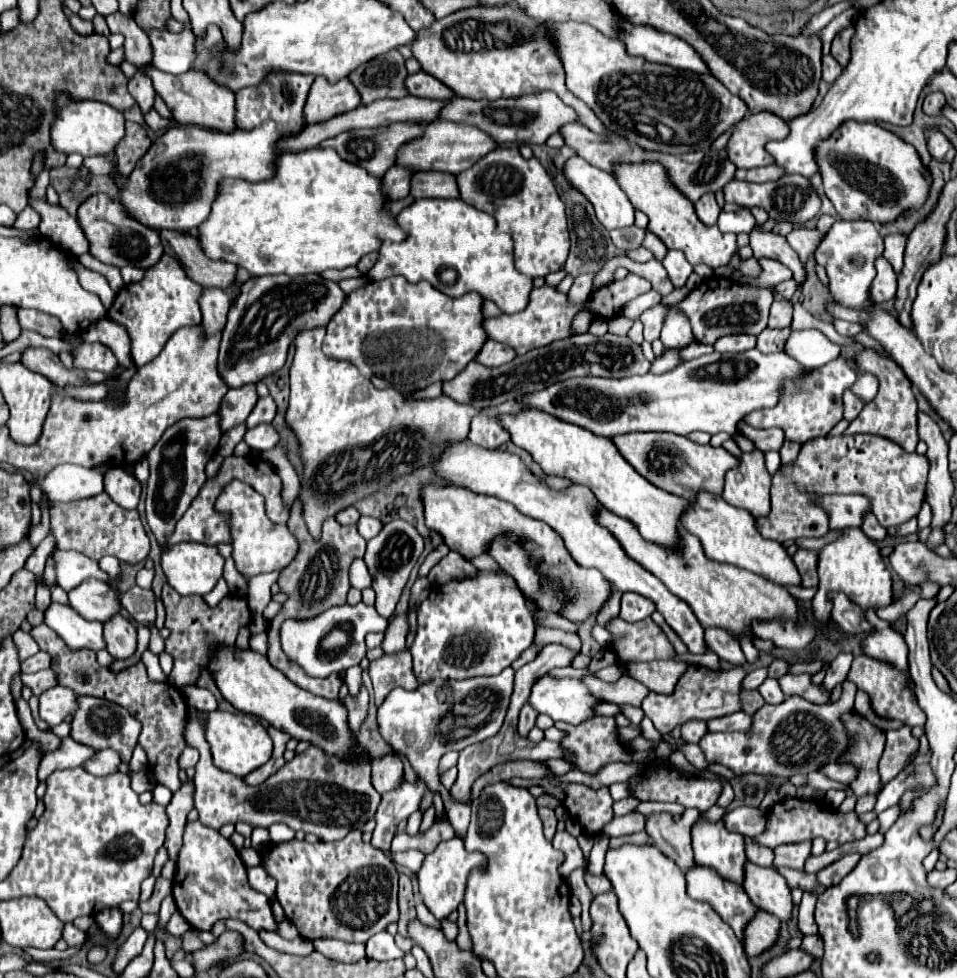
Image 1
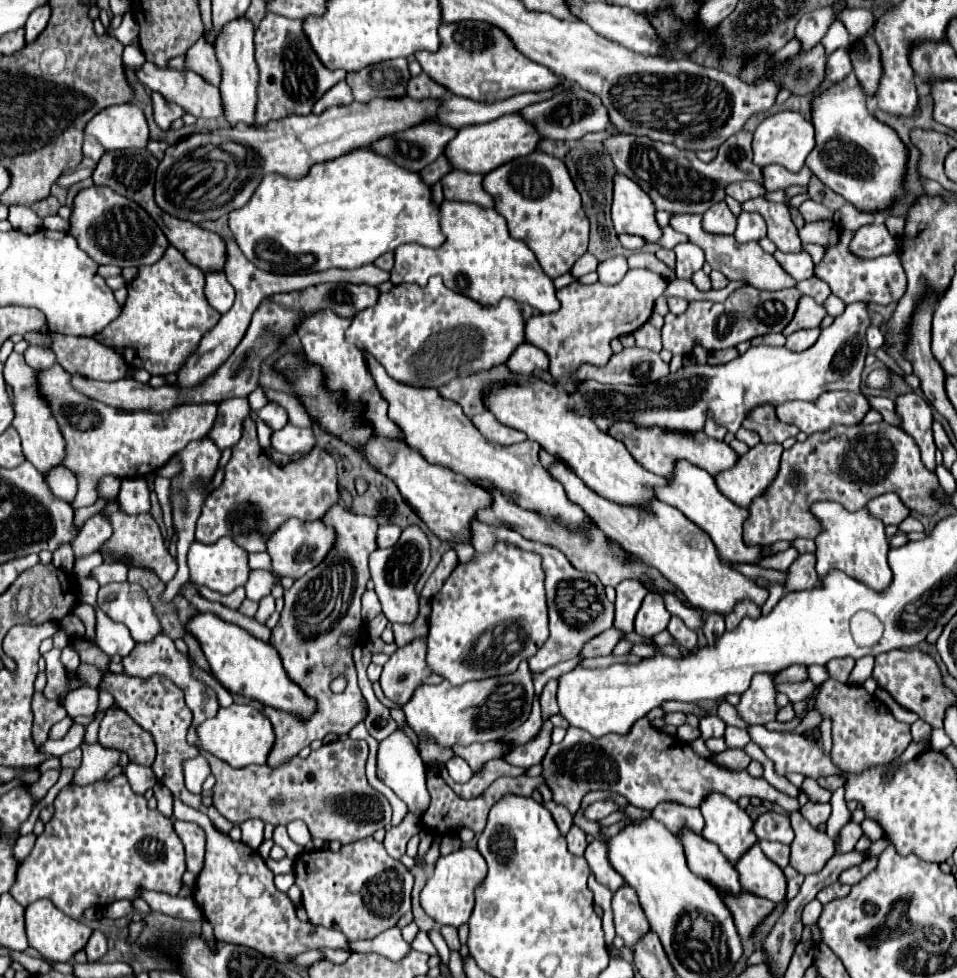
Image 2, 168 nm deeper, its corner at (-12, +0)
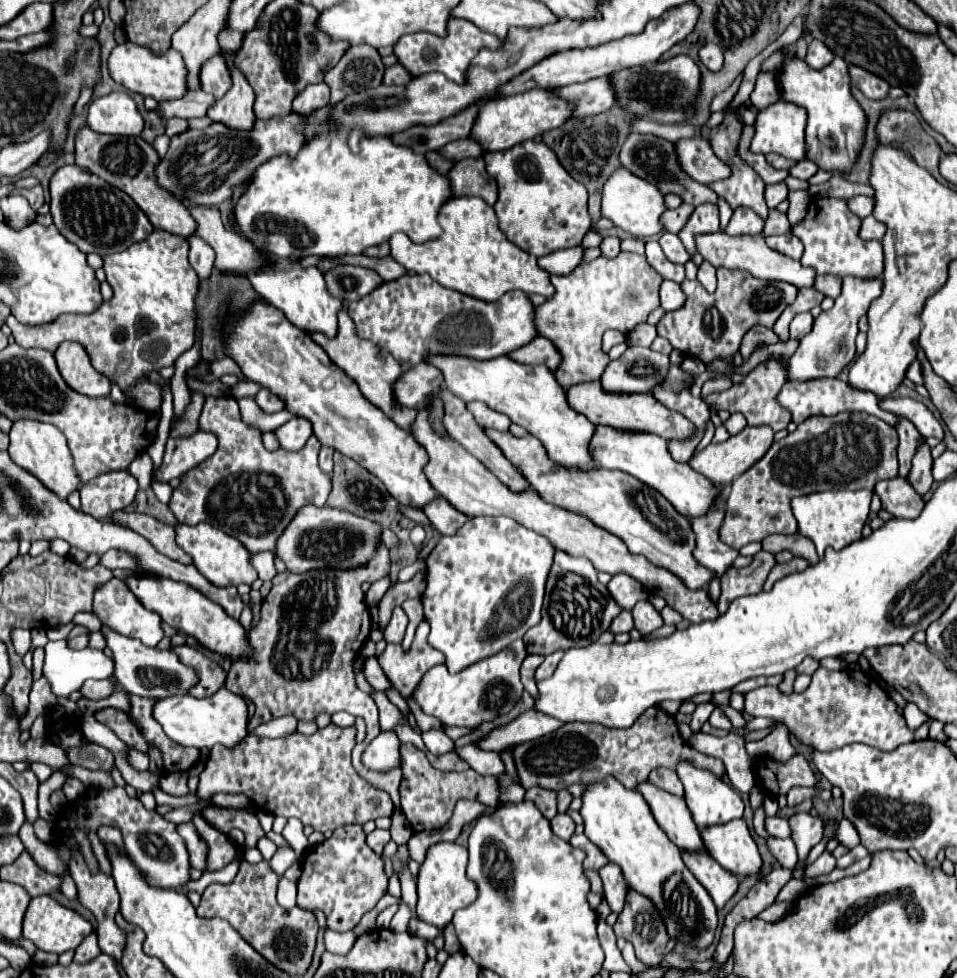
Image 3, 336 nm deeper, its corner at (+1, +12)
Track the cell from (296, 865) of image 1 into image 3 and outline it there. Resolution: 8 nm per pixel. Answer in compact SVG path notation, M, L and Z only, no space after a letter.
M343 825L333 831L325 843L305 855L303 875L299 879L297 905L303 909L321 909L327 915L327 929L351 931L361 917L371 911L387 891L383 859L367 843L361 825Z

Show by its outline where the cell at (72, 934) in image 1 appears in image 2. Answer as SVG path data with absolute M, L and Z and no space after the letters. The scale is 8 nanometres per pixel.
M92 931L84 951L88 955L88 961L98 961L106 953L106 937L100 931Z

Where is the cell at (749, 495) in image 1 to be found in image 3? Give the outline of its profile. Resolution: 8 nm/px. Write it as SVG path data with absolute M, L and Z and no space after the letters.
M765 425L745 427L741 433L731 435L727 441L723 441L723 443L711 443L701 453L695 453L689 465L697 473L705 475L709 481L721 483L721 485L729 487L735 477L743 475L751 465L755 465L769 451L771 443L773 443L773 429L771 427L765 427Z

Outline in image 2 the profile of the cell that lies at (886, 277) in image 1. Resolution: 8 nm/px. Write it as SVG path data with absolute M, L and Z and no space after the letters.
M842 231L838 245L826 249L826 255L822 263L814 269L814 275L824 279L830 285L832 293L838 295L844 303L864 301L864 303L876 303L882 307L890 303L898 303L906 293L906 275L898 253L890 253L876 259L858 259L848 249L850 239L852 239L852 231Z

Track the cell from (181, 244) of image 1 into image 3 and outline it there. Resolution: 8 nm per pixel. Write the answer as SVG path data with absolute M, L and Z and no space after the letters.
M85 125L75 133L75 163L93 175L99 175L109 185L125 191L145 211L153 227L181 237L189 237L195 233L195 219L189 215L187 207L157 183L155 167L159 165L159 155L141 137L99 135Z

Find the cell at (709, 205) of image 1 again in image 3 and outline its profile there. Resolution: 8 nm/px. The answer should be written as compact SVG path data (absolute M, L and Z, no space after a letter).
M705 203L695 207L687 225L679 231L679 239L683 241L687 253L693 257L697 253L695 237L703 233L717 233L717 231L719 231L719 209L711 203Z

